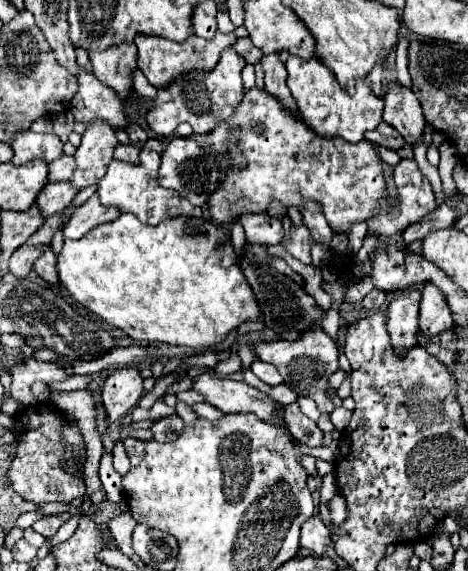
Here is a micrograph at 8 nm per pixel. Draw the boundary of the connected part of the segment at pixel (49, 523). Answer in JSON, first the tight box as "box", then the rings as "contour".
{"box":[32,512,70,538],"contour":[[[64,512],[64,514],[52,514],[52,516],[46,516],[46,518],[38,520],[38,522],[34,522],[32,530],[38,532],[38,534],[42,534],[44,538],[52,538],[58,532],[58,528],[64,522],[68,522],[68,518],[70,518],[68,512]]]}

